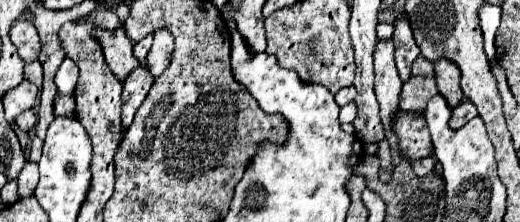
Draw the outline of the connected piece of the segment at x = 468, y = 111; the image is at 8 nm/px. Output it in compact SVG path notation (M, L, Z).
M471 101L459 103L459 105L453 109L453 113L451 113L449 127L459 129L459 127L463 127L463 125L465 125L469 119L473 119L473 117L477 117L477 109L473 107L473 103L471 103Z

